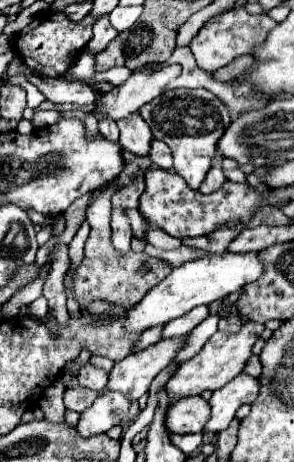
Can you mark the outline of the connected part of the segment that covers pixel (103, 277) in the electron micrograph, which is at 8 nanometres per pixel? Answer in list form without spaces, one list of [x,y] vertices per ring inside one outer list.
[[[127,162],[125,170],[121,170],[119,180],[111,188],[103,190],[101,196],[97,196],[93,206],[89,206],[89,210],[87,210],[87,222],[91,224],[91,232],[89,232],[89,238],[85,240],[83,260],[77,268],[67,270],[67,274],[71,276],[71,282],[73,282],[71,288],[73,288],[73,294],[79,302],[79,308],[87,308],[95,300],[105,300],[113,306],[129,308],[129,306],[137,304],[149,288],[153,288],[157,282],[161,282],[165,278],[165,276],[151,276],[151,264],[145,262],[145,252],[133,252],[131,250],[129,254],[125,254],[125,258],[121,258],[121,254],[117,254],[117,250],[113,250],[113,244],[109,242],[109,238],[111,238],[111,226],[109,226],[109,220],[111,220],[111,194],[121,184],[127,184],[131,174],[137,172],[137,170],[139,168],[135,164]]]

